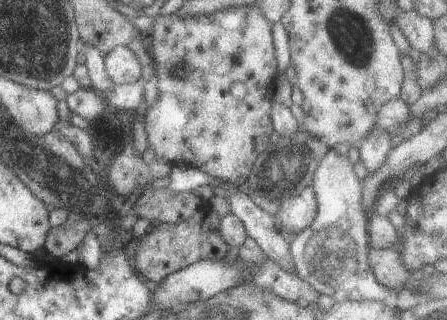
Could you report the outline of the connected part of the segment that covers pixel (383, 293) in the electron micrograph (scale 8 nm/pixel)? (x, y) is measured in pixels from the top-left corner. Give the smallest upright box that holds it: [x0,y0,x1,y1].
[288,147,399,303]

